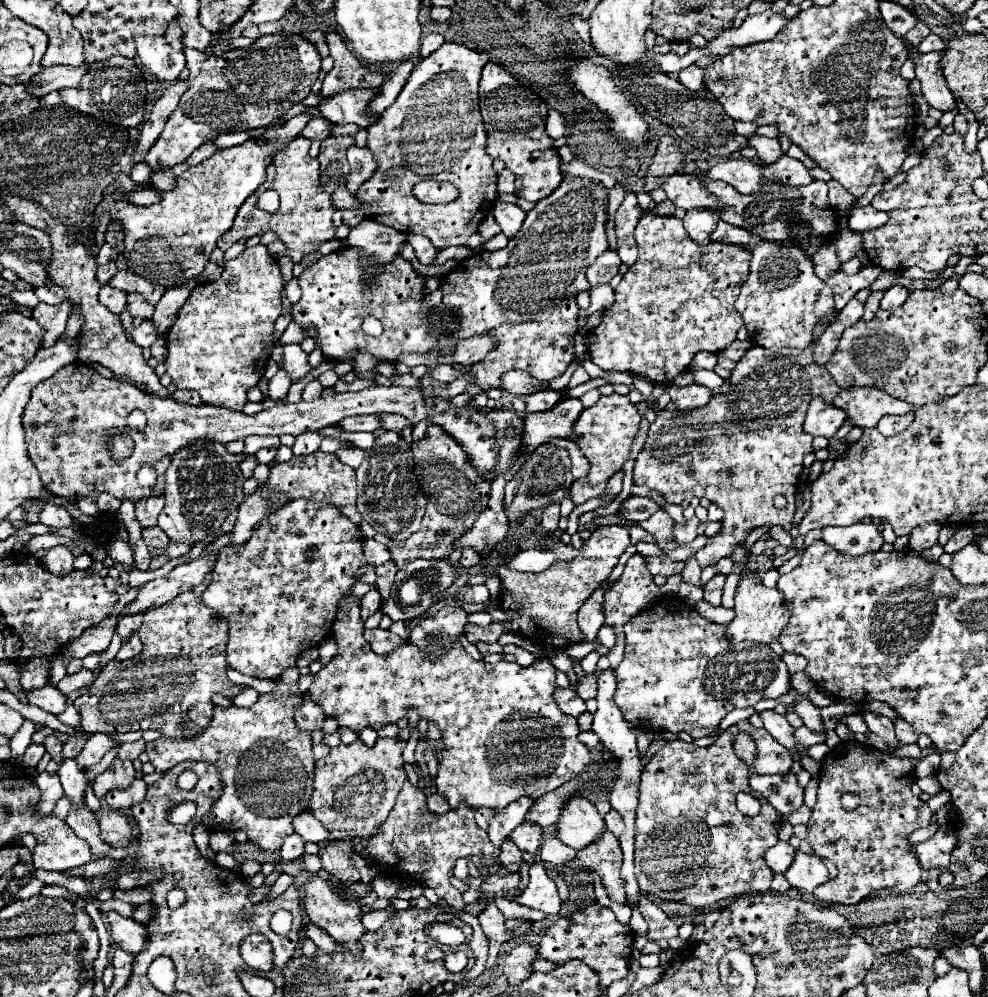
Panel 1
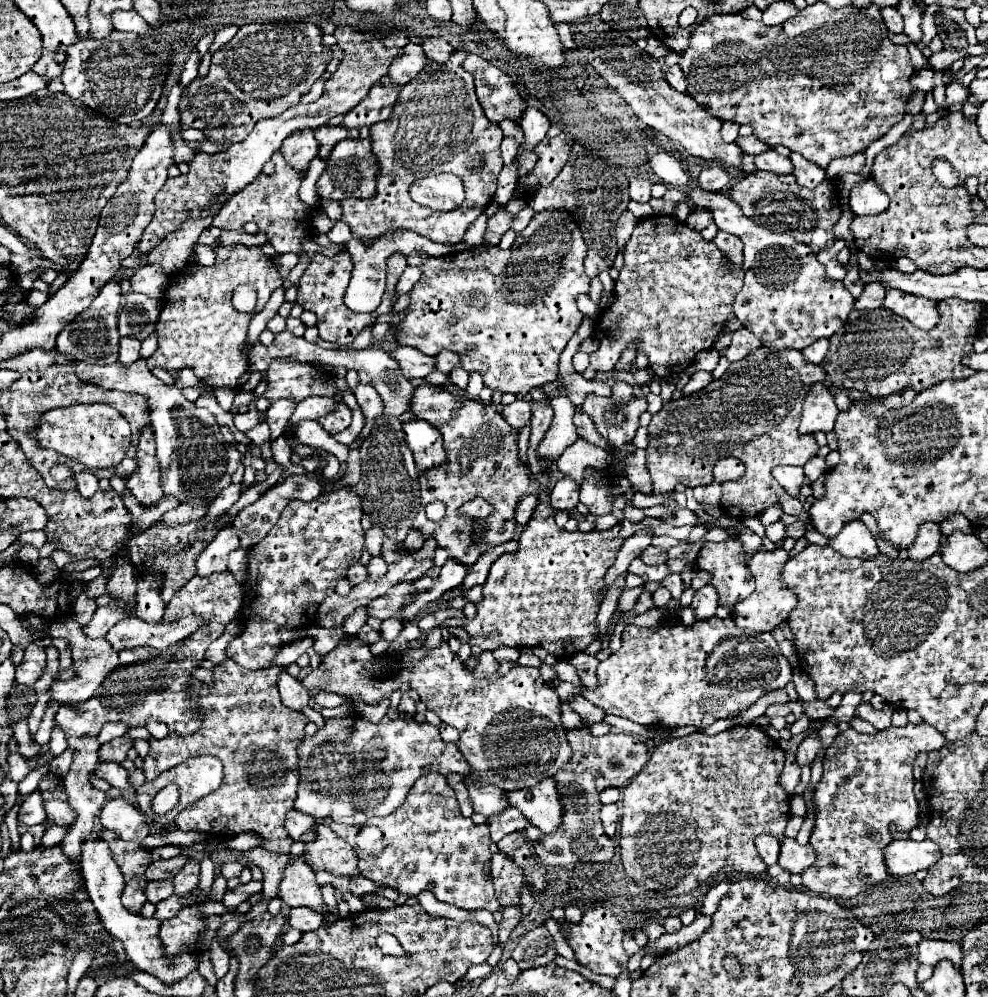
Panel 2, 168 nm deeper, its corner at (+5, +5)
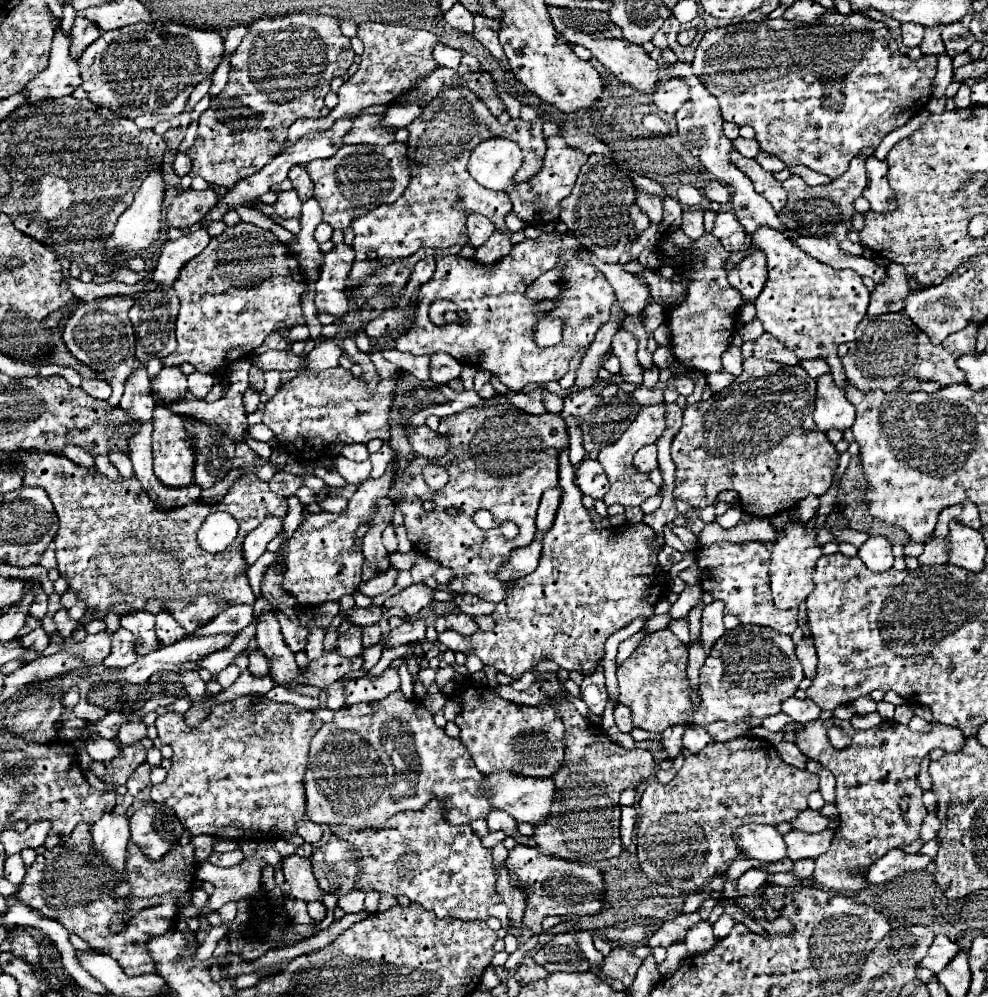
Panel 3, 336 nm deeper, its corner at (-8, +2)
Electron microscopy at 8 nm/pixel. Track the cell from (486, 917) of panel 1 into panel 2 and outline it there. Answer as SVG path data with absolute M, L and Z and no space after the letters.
M485 961L485 963L481 963L481 965L471 965L471 967L469 967L469 971L467 971L467 975L465 975L465 979L469 979L469 981L485 979L491 971L493 971L493 967L491 967L487 961Z

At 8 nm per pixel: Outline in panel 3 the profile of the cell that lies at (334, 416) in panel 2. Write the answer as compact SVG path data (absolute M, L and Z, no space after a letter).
M378 354L372 358L380 382L374 392L368 392L366 380L356 380L350 370L330 368L324 372L298 374L296 378L284 382L276 396L264 406L264 424L276 434L280 446L296 460L310 460L322 454L330 444L368 444L378 438L382 442L390 440L388 412L392 408L392 398L396 394L396 378L402 370L396 364Z

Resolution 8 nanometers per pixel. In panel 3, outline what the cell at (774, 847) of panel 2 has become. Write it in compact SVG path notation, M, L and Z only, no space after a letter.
M742 824L732 832L732 838L740 852L750 860L780 862L786 858L782 834L774 826Z

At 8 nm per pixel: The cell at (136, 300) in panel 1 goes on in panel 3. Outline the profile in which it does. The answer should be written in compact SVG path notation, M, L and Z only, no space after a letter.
M194 230L178 240L170 240L162 246L160 260L154 268L152 280L158 284L174 284L180 268L184 262L188 262L192 256L200 254L210 242L210 236L206 230Z

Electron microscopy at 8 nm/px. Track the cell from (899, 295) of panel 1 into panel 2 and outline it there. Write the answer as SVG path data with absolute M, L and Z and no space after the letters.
M887 289L887 297L883 301L883 307L891 309L893 313L907 317L913 325L919 329L931 329L937 325L939 315L935 309L937 301L925 299L925 297L915 297L909 293L903 293L899 289Z

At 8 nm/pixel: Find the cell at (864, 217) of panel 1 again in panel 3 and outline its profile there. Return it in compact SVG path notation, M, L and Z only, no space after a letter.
M870 156L866 160L868 186L864 190L864 198L870 202L874 212L892 212L896 210L896 196L888 184L888 164L886 160L878 160Z

